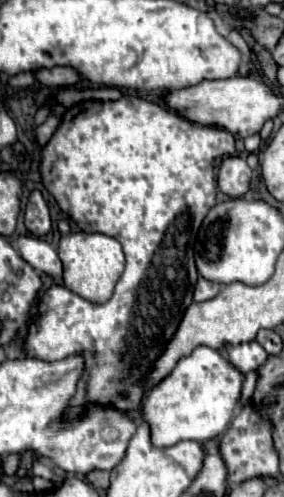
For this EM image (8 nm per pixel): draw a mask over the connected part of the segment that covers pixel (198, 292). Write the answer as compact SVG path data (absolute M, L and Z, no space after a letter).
M200 277L196 283L196 289L194 289L194 301L208 301L208 299L216 297L218 291L220 291L218 283L212 283L212 281L206 281L204 277Z

